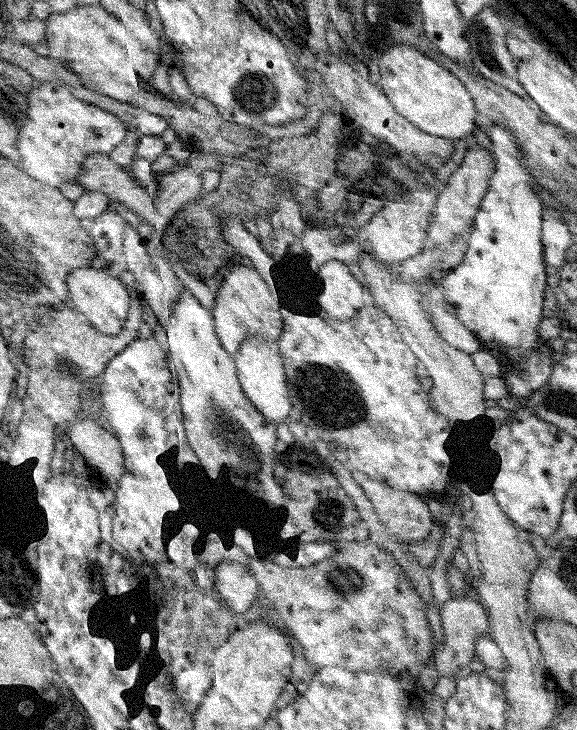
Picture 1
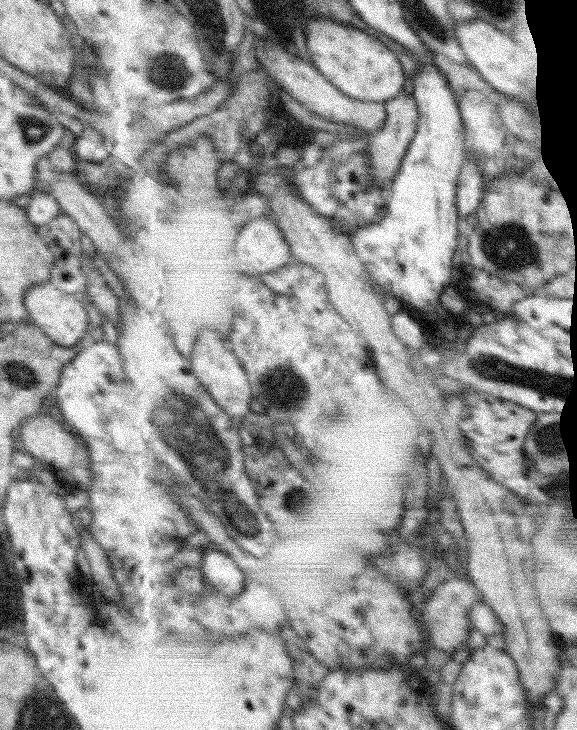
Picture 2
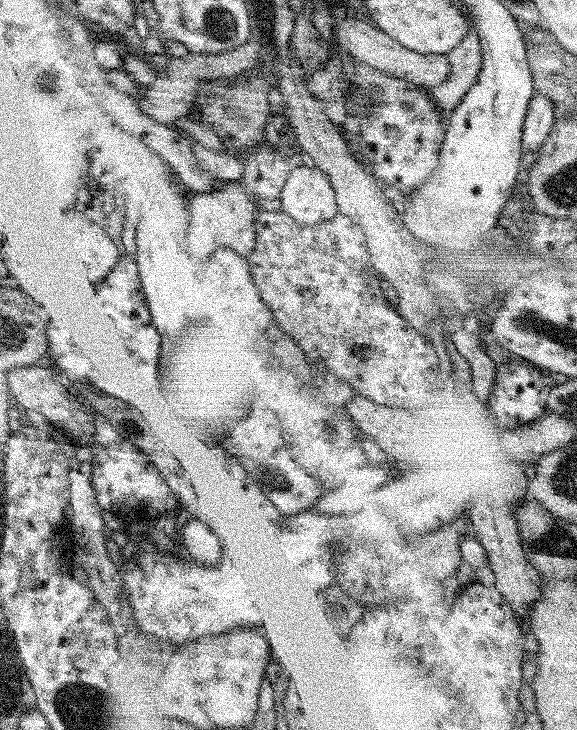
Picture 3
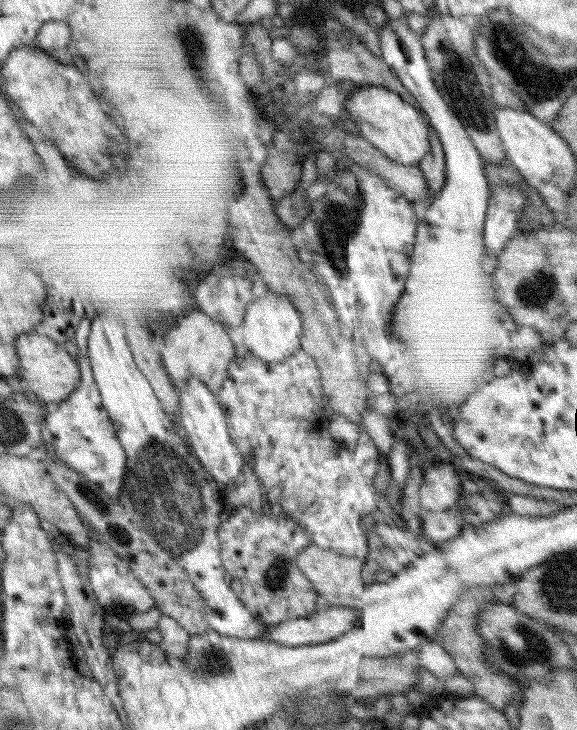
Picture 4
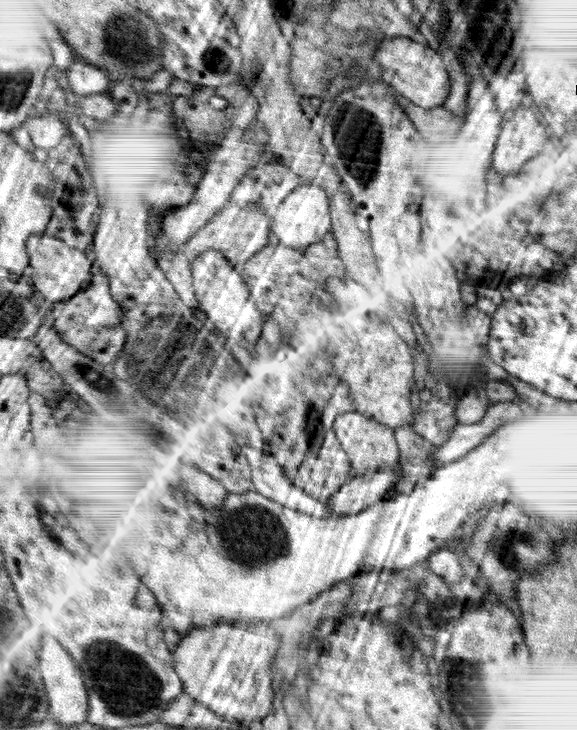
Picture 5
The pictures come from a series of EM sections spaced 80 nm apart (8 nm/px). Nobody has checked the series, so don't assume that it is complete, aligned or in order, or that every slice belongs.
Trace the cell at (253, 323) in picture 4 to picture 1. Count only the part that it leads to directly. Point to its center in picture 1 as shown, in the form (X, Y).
(338, 294)

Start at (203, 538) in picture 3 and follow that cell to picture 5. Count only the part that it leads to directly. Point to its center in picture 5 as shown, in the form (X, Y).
(210, 491)

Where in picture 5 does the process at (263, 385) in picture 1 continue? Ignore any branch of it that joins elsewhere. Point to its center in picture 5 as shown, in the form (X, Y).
(218, 286)

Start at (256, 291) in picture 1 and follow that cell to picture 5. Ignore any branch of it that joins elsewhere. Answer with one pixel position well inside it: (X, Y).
(239, 232)

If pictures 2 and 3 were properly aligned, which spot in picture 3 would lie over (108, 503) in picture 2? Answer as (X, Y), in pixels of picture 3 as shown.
(102, 457)

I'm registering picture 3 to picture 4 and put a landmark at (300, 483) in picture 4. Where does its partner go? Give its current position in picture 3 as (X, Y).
(350, 333)

